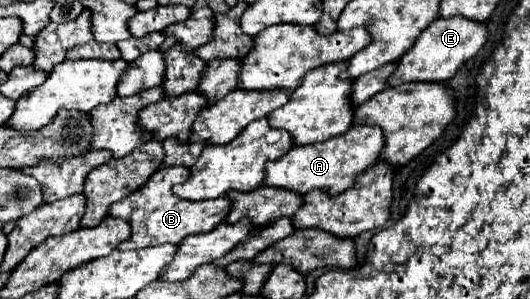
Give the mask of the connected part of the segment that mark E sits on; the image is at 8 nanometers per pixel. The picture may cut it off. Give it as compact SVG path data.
M436 18L414 42L410 50L398 60L394 74L388 78L388 86L406 84L406 82L446 82L450 80L458 68L470 60L486 42L488 28L486 24L472 22L468 18Z

